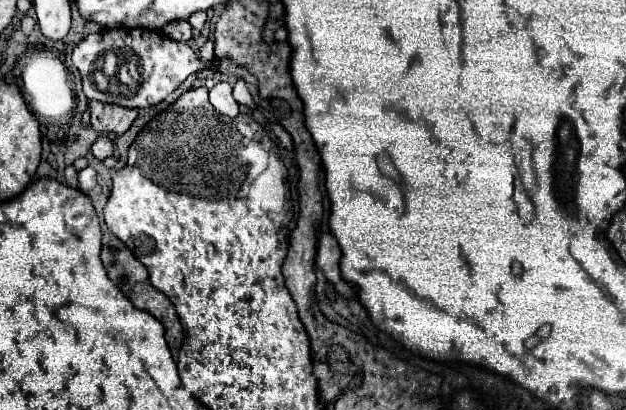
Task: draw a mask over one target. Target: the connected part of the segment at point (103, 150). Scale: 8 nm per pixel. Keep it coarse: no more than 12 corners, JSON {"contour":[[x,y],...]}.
{"contour":[[98,136],[92,152],[98,160],[112,156],[110,136]]}

